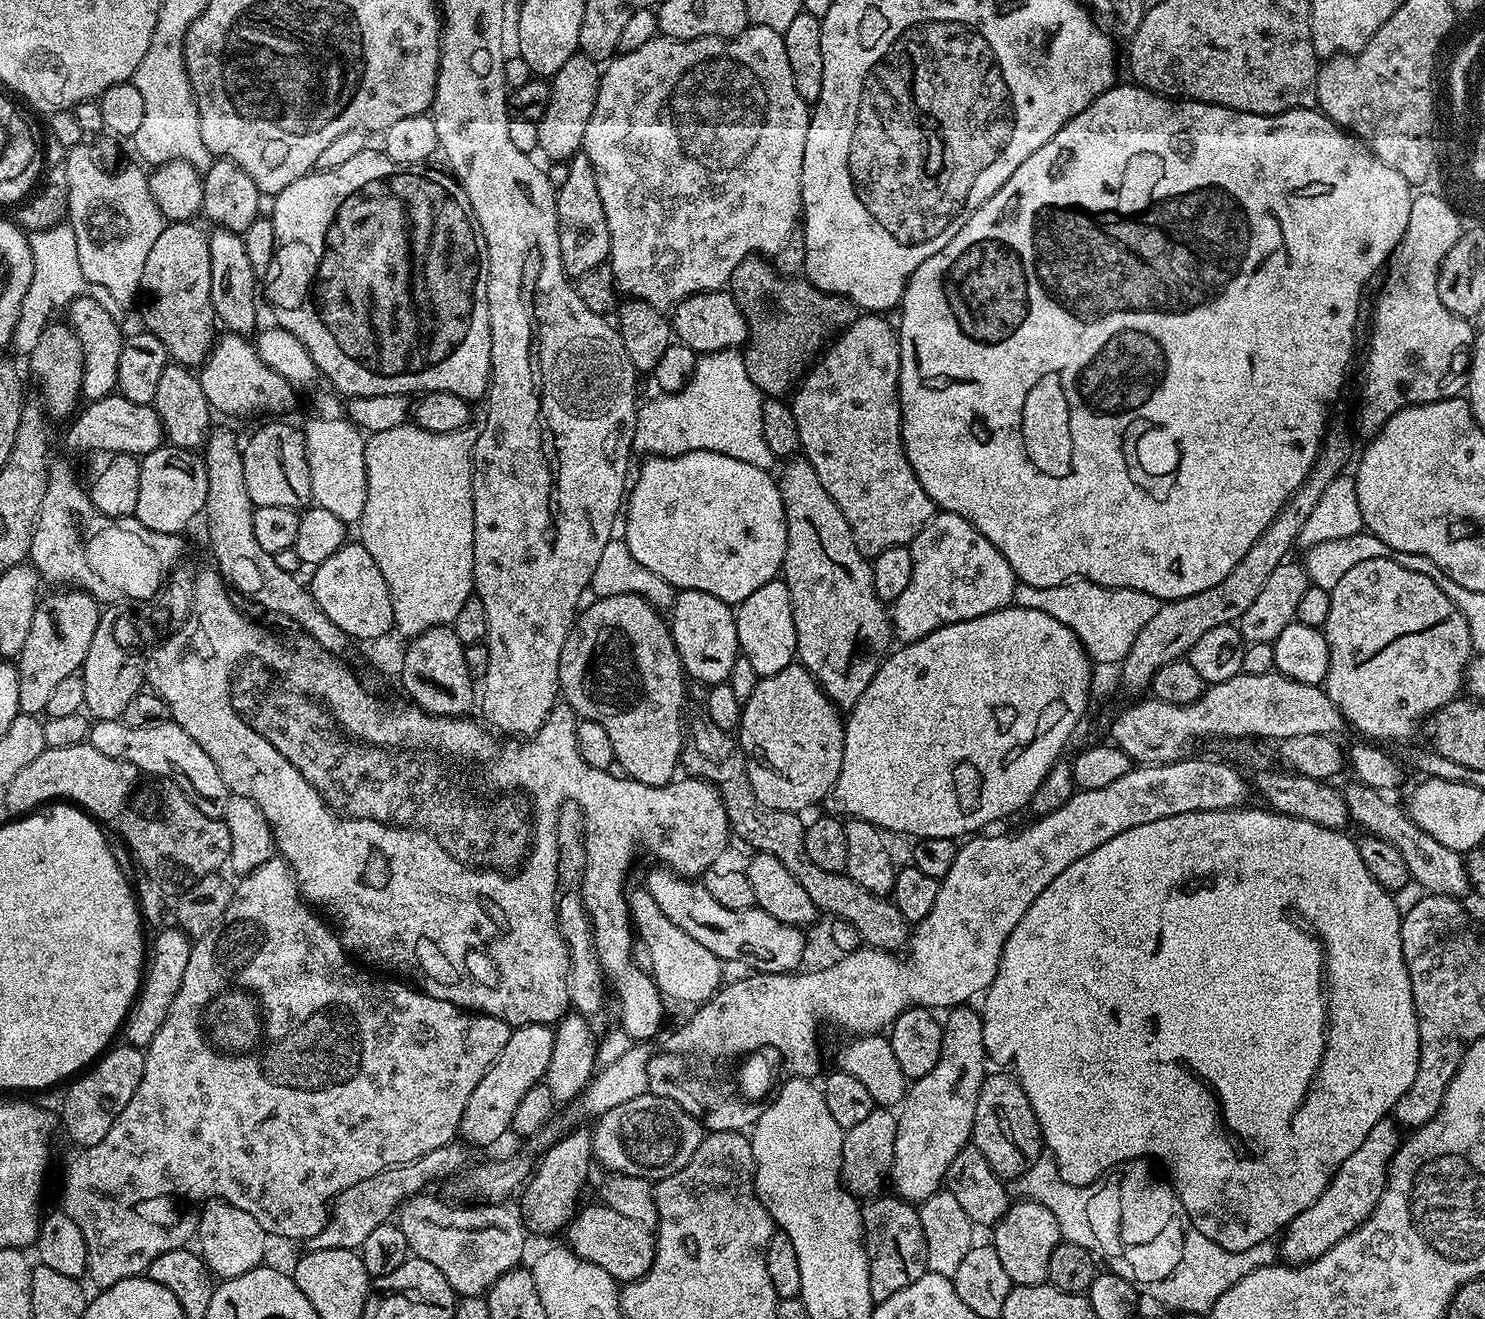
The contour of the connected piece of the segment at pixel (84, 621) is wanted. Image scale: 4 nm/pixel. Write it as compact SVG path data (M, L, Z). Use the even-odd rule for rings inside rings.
M53 592L56 592L53 596L45 595L37 603L34 622L30 622L30 635L15 661L18 670L18 706L25 716L47 713L54 690L64 679L77 675L83 669L86 650L90 650L90 642L94 642L94 630L98 630L102 615L101 605L89 592Z

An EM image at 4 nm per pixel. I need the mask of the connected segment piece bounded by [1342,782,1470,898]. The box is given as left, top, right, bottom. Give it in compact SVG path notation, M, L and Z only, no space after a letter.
M1360 782L1353 783L1342 792L1353 825L1361 824L1367 835L1382 838L1382 842L1390 842L1390 846L1394 846L1394 850L1402 854L1402 859L1406 861L1406 870L1410 870L1412 879L1423 886L1425 893L1453 898L1469 895L1468 869L1461 853L1450 850L1450 846L1442 846L1442 842L1434 842L1434 838L1430 838L1426 830L1419 828L1401 805L1399 808L1398 805L1391 804L1387 795L1365 787Z

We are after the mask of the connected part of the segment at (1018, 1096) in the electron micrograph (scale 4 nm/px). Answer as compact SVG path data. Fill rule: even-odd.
M996 1070L993 1076L992 1073L985 1075L982 1090L978 1094L978 1106L974 1110L971 1143L984 1155L986 1162L990 1162L994 1174L1005 1182L1019 1181L1020 1177L1031 1170L1034 1162L1042 1155L1042 1137L1038 1118L1030 1106L1030 1098L1026 1098L1026 1094L1015 1075L1004 1070Z

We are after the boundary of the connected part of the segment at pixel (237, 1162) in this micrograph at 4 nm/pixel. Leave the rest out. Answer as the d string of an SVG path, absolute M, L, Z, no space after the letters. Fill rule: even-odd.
M283 858L268 860L265 864L259 864L254 871L247 873L241 880L244 881L235 885L232 901L226 910L226 914L222 914L222 918L218 923L204 936L199 937L192 945L190 963L186 966L186 974L182 978L182 986L178 990L178 998L174 998L174 1006L170 1006L170 1014L166 1014L166 1022L162 1022L162 1030L158 1030L158 1034L154 1034L154 1038L149 1042L144 1052L144 1074L138 1090L134 1092L130 1102L120 1111L114 1126L106 1134L106 1138L102 1138L102 1142L98 1142L98 1146L90 1146L77 1151L77 1156L68 1164L68 1173L64 1176L64 1204L62 1204L62 1211L70 1218L74 1218L78 1230L82 1230L82 1238L86 1238L86 1254L88 1255L86 1276L87 1279L90 1278L96 1283L95 1287L97 1289L114 1286L114 1282L118 1282L122 1278L143 1276L154 1262L154 1258L158 1258L175 1248L185 1247L189 1243L187 1240L191 1241L196 1235L197 1209L205 1202L213 1200L224 1200L230 1206L238 1206L238 1210L246 1210L246 1214L251 1214L258 1222L258 1226L262 1226L262 1230L268 1232L269 1237L276 1238L276 1236L281 1236L284 1240L311 1242L327 1224L330 1205L340 1193L350 1190L350 1186L358 1186L358 1182L366 1182L366 1178L374 1178L374 1174L378 1174L390 1166L414 1162L418 1158L430 1154L430 1150L438 1150L438 1146L446 1146L457 1139L460 1123L462 1122L462 1114L466 1110L466 1102L470 1102L470 1094L474 1094L474 1088L482 1082L482 1078L488 1073L492 1063L504 1053L504 1047L512 1033L510 1025L498 1018L486 1016L483 1012L460 1008L458 1005L446 1002L442 998L428 996L420 991L419 987L413 986L411 983L401 982L396 978L385 978L383 975L380 975L381 977L371 976L368 972L359 972L352 965L353 957L345 952L341 946L339 935L323 919L320 921L312 913L315 911L301 895L300 885L296 883L296 878L293 876L287 860Z

